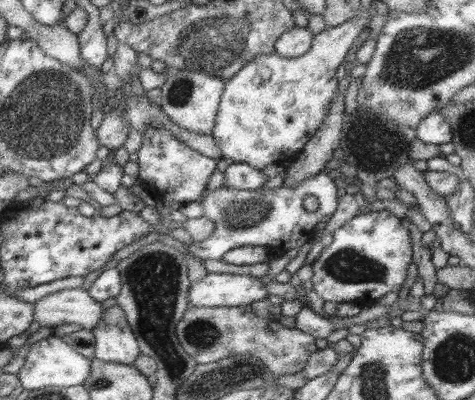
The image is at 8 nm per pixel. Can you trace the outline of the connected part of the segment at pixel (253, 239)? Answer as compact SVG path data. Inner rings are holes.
M317 173L309 178L302 179L295 187L275 187L274 189L259 190L249 189L231 189L226 185L221 185L215 188L213 192L201 200L201 207L203 209L202 217L209 219L213 223L213 234L210 234L207 239L201 242L195 242L191 246L187 246L187 251L190 251L193 257L204 259L222 259L222 255L227 253L230 249L243 246L263 246L266 247L274 257L281 256L289 249L301 247L305 242L309 242L314 235L315 225L321 222L327 222L331 218L331 214L337 207L337 193L335 183L327 173ZM306 195L313 195L318 199L318 208L312 211L311 214L305 211L302 206L303 198Z

